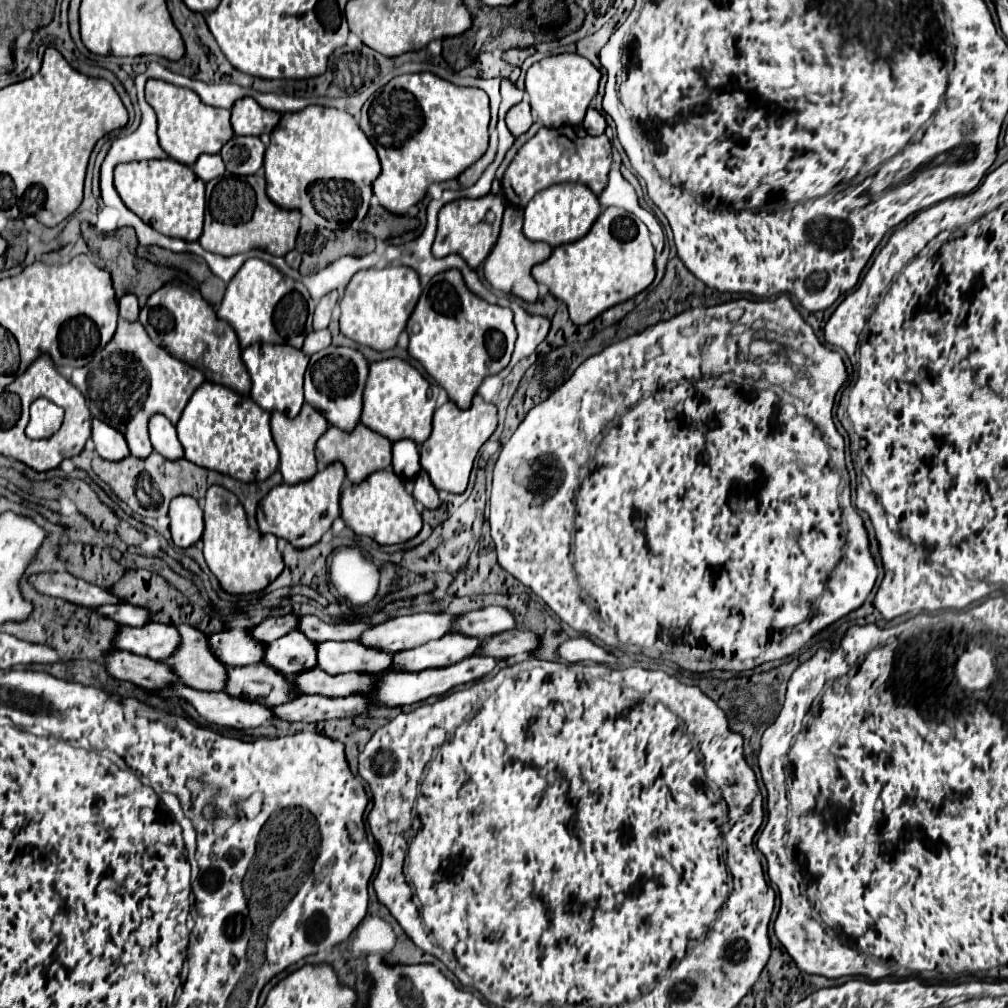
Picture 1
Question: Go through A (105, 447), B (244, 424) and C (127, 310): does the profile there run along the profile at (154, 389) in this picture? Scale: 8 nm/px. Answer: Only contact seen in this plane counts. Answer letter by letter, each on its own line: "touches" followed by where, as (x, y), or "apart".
A: touches (115, 430)
B: touches (189, 399)
C: touches (126, 320)

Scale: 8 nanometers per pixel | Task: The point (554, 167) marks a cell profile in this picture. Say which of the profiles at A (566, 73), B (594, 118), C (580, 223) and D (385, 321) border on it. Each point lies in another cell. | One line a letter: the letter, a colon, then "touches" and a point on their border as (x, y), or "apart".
A: touches (550, 127)
B: touches (596, 135)
C: touches (562, 183)
D: apart

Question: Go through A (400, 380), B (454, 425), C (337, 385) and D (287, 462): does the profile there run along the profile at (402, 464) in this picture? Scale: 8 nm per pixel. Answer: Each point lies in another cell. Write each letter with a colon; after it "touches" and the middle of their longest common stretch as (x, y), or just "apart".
A: touches (406, 439)
B: touches (419, 457)
C: apart
D: apart

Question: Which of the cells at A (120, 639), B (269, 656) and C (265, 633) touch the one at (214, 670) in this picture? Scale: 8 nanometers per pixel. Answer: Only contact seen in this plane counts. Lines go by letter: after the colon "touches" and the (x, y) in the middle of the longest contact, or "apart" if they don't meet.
A: touches (176, 646)
B: apart
C: apart

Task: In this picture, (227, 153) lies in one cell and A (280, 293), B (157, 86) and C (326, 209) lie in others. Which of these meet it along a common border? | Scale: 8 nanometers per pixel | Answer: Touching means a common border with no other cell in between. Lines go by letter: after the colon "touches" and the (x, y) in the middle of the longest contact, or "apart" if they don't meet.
A: apart
B: touches (225, 143)
C: touches (263, 158)

